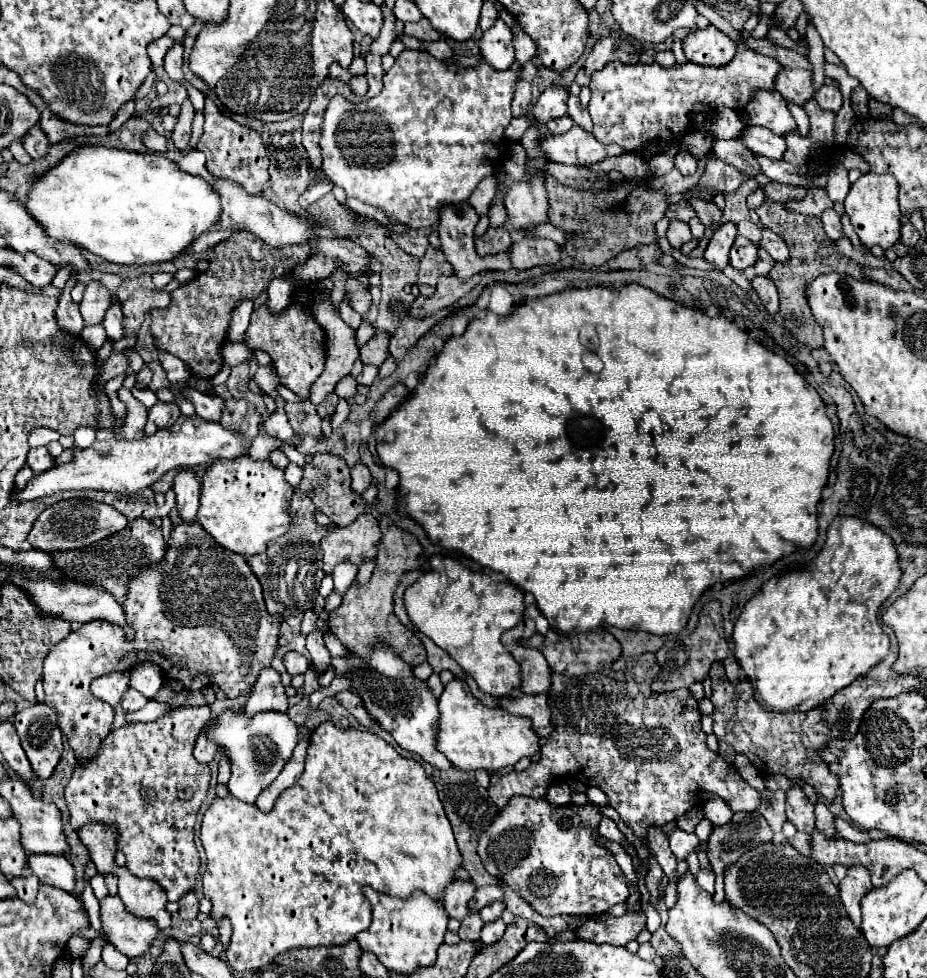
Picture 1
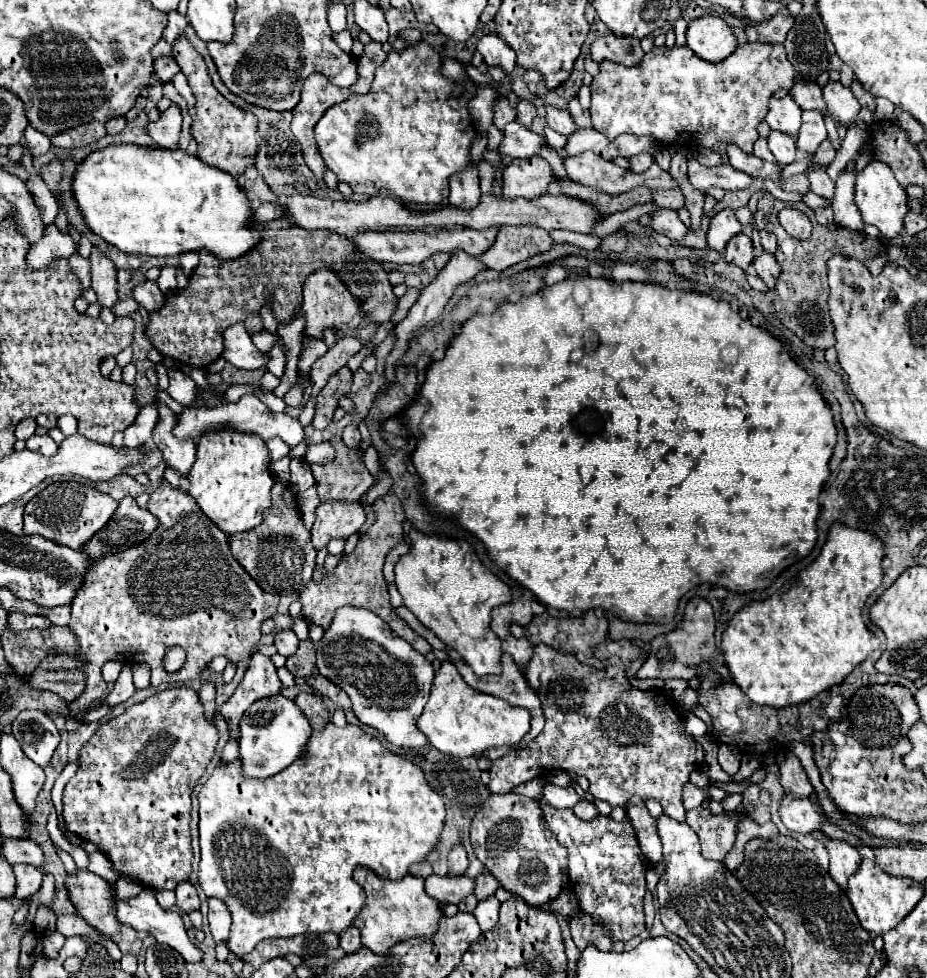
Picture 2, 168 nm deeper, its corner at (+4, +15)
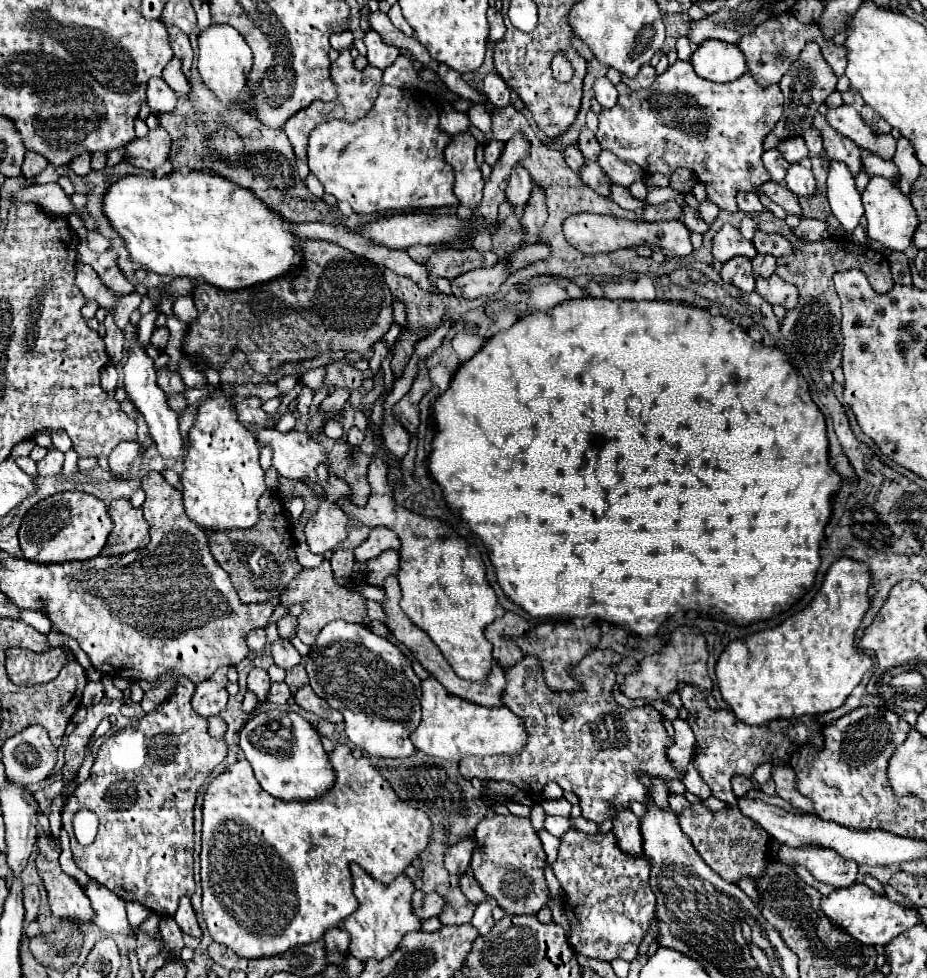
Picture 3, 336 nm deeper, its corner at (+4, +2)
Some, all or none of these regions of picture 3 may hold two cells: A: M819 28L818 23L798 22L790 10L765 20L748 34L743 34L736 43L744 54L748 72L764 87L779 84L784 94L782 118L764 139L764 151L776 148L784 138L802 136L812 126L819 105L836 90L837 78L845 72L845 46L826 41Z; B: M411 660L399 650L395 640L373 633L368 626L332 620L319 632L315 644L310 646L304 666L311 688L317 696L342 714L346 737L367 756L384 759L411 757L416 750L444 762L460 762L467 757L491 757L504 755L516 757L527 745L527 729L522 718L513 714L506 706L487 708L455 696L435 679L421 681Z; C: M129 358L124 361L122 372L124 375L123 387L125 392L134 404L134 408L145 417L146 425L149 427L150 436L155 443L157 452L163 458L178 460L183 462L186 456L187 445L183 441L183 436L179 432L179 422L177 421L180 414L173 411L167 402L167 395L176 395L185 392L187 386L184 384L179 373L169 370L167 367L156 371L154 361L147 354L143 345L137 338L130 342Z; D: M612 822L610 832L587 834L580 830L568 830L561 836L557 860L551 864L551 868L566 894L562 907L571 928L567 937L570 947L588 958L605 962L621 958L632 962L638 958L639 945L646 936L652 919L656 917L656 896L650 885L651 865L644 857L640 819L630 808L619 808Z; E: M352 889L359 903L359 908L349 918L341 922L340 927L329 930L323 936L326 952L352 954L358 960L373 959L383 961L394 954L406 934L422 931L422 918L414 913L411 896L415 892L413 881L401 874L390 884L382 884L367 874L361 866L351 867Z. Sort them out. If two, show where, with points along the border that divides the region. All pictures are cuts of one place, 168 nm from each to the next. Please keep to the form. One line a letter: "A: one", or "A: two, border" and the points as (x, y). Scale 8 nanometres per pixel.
A: two, border (837, 77), (822, 56), (817, 42), (810, 39), (779, 78), (778, 83)
B: two, border (422, 681), (420, 697), (421, 718), (417, 727), (409, 736), (410, 742), (416, 749)
C: two, border (158, 371), (157, 385), (166, 395)
D: two, border (612, 831), (618, 845), (623, 850), (630, 855), (643, 856)
E: two, border (340, 927), (349, 937), (349, 952)

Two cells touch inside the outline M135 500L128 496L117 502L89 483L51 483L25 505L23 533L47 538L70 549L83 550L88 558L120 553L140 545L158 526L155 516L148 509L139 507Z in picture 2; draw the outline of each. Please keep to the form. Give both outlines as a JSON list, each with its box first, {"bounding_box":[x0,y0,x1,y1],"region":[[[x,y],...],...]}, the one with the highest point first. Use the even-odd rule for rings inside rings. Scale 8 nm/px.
[{"bounding_box":[23,481,118,550],"region":[[[77,481],[51,483],[25,505],[23,533],[47,538],[56,545],[82,550],[91,536],[98,533],[111,519],[117,507],[118,502],[115,499],[96,490],[89,483]]]},{"bounding_box":[82,496,158,558],"region":[[[128,496],[118,501],[114,515],[98,533],[91,536],[82,550],[88,558],[120,553],[148,539],[158,526],[158,520]]]}]

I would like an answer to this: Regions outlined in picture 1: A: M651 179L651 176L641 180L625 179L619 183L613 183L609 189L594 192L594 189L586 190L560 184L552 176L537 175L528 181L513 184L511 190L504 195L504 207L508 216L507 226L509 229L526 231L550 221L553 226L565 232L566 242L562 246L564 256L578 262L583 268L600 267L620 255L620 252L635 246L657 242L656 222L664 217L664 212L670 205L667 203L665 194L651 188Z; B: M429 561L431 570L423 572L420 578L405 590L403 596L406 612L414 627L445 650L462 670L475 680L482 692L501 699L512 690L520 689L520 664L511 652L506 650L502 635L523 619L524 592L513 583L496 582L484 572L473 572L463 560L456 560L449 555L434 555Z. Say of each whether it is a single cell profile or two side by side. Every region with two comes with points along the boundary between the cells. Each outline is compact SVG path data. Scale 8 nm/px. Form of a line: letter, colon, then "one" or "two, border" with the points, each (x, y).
A: two, border (545, 176), (544, 184), (547, 195), (548, 220)
B: one

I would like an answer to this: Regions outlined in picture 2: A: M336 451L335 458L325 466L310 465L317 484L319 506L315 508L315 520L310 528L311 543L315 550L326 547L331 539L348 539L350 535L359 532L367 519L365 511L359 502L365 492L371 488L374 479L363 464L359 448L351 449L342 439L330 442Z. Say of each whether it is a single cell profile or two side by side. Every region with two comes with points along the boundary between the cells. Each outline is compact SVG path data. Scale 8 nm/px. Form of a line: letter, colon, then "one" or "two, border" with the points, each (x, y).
A: two, border (358, 501), (336, 499), (320, 502)

